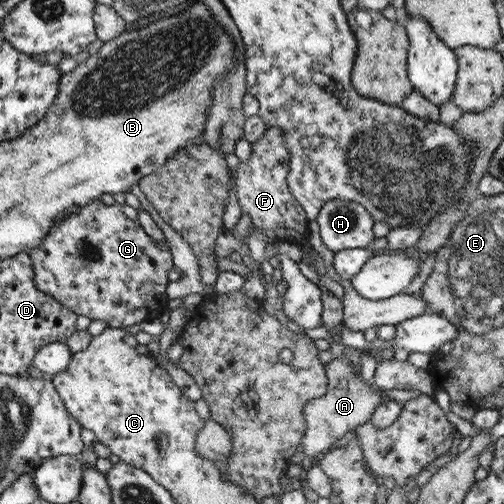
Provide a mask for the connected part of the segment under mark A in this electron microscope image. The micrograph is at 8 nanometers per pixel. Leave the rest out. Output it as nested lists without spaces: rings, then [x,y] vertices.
[[[340,355],[339,359],[332,360],[325,364],[327,387],[326,392],[317,399],[308,401],[303,406],[304,430],[299,440],[298,452],[304,456],[305,463],[310,461],[317,454],[325,453],[332,448],[337,440],[347,432],[355,431],[357,427],[368,422],[381,402],[387,402],[387,396],[380,396],[379,388],[371,388],[358,380],[351,373],[347,360]]]

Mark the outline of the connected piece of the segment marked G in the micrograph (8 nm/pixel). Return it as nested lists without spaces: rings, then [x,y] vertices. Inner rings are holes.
[[[91,199],[85,205],[80,206],[75,212],[67,215],[62,221],[57,221],[55,225],[51,225],[51,229],[47,231],[47,235],[43,236],[39,245],[33,250],[28,251],[32,268],[33,268],[33,282],[37,290],[43,291],[45,294],[54,298],[59,304],[67,307],[71,312],[76,315],[87,316],[89,320],[103,320],[107,327],[111,328],[128,328],[132,324],[138,324],[142,320],[146,319],[145,315],[155,318],[159,312],[163,312],[166,306],[165,286],[167,286],[167,272],[173,267],[171,261],[171,253],[169,253],[168,244],[165,242],[163,245],[155,243],[147,233],[143,230],[143,227],[138,221],[130,220],[121,213],[119,204],[105,205],[99,201],[99,199]]]

